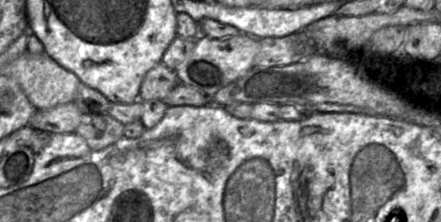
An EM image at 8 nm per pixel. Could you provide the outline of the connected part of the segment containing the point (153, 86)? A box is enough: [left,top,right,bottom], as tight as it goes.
[139,62,177,100]

